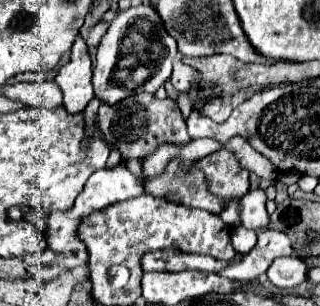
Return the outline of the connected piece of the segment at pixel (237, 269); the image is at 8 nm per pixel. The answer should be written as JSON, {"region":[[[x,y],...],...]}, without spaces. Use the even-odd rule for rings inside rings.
{"region":[[[263,229],[257,233],[255,247],[249,253],[245,253],[239,263],[231,265],[229,271],[219,273],[219,275],[233,279],[233,281],[253,281],[261,273],[267,271],[267,267],[273,263],[273,259],[291,255],[291,253],[293,253],[291,241],[283,231]]]}

